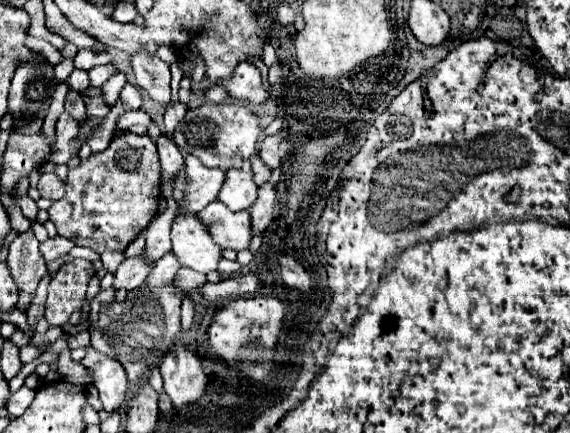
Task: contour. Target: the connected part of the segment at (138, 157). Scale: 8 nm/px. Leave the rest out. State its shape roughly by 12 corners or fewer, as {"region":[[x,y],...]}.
{"region":[[121,132],[69,170],[57,236],[123,252],[155,218],[161,164]]}

